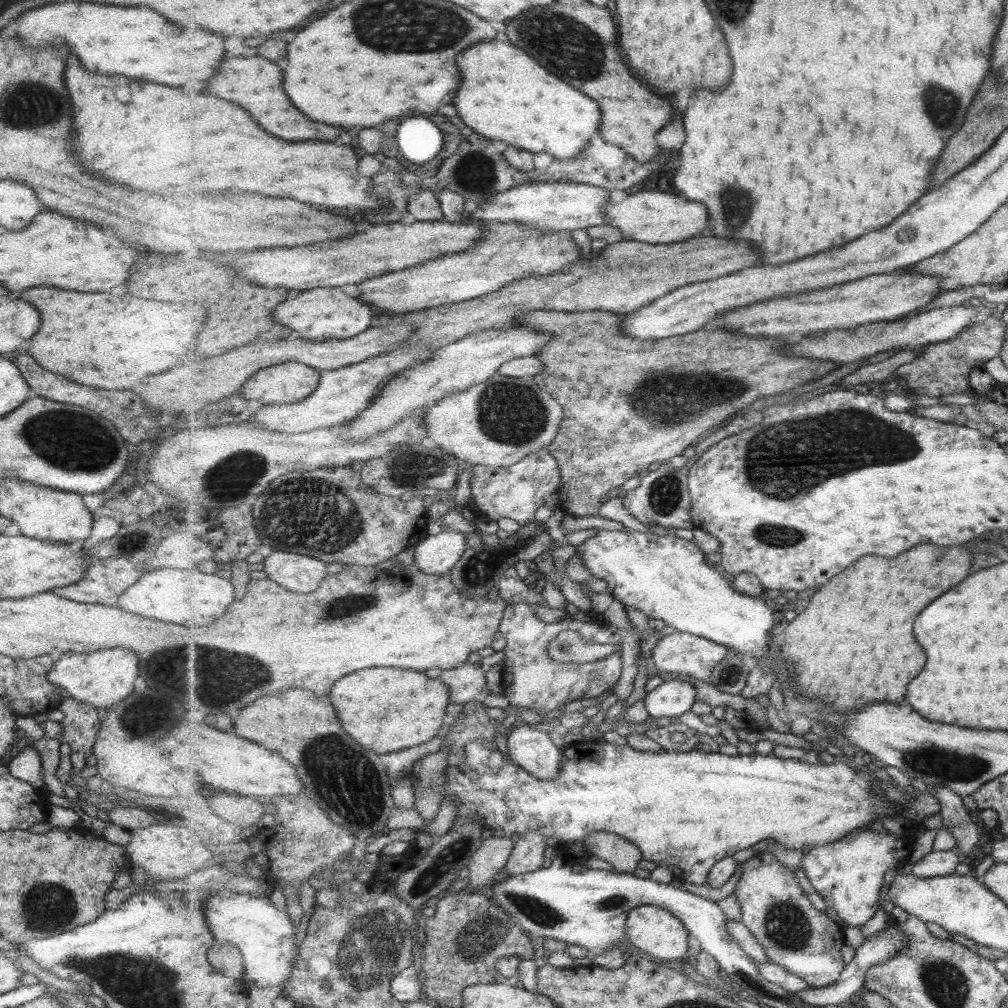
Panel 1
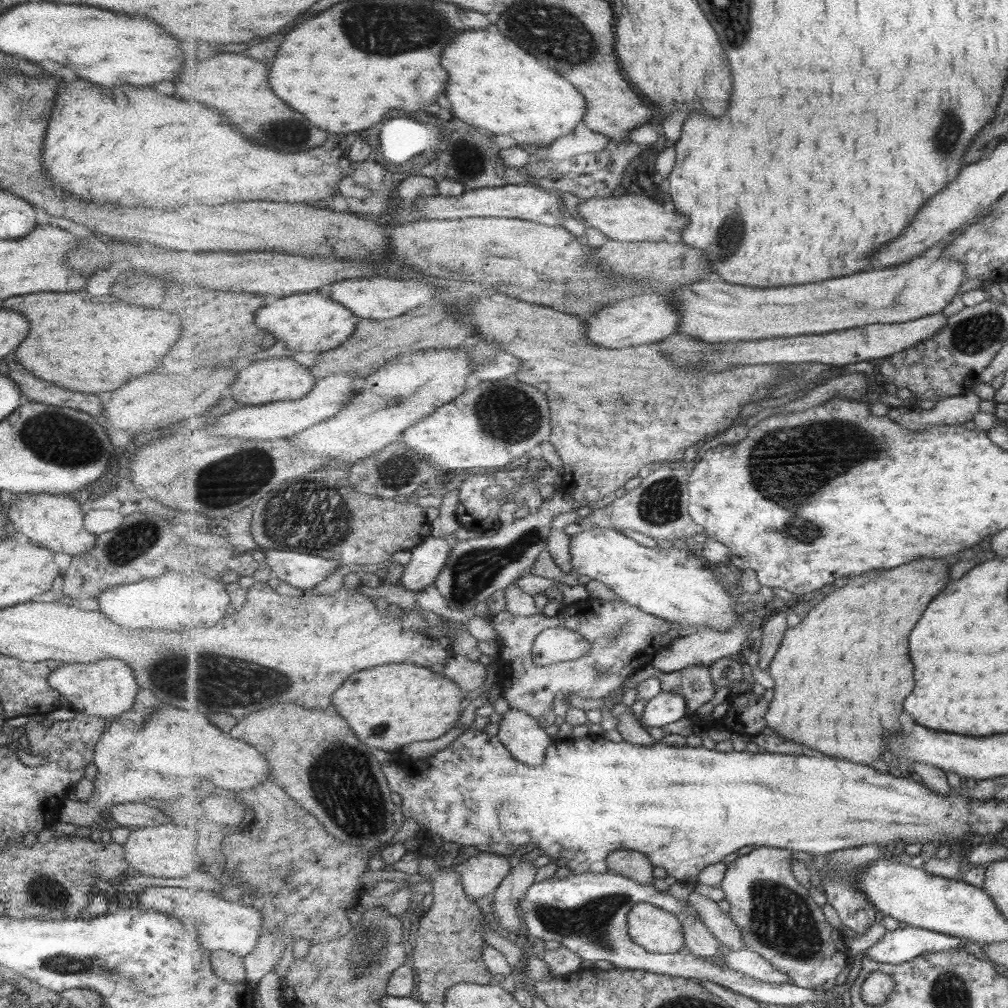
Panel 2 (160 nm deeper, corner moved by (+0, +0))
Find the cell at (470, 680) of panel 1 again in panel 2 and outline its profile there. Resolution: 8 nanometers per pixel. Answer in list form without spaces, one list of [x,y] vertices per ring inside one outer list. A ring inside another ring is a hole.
[[[453,655],[447,661],[442,673],[456,682],[463,690],[463,693],[477,692],[487,682],[486,665],[479,660],[469,660],[466,655]]]

